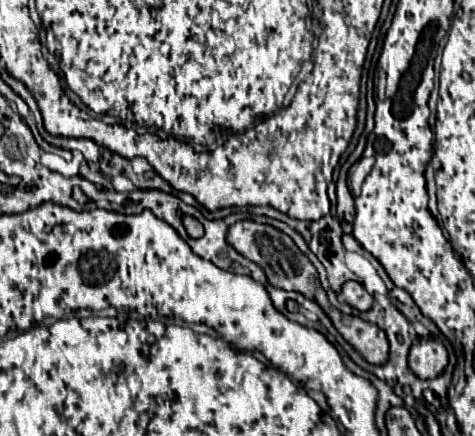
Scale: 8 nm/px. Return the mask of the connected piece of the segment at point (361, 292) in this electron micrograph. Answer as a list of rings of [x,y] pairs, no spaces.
[[[346,281],[342,285],[342,295],[344,295],[344,301],[358,311],[368,311],[374,303],[372,295],[358,281]]]

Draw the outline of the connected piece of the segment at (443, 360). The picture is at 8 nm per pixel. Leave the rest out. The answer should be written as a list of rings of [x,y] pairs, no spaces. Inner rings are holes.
[[[426,337],[426,339],[420,339],[418,345],[414,343],[410,347],[408,367],[416,377],[434,379],[446,369],[446,365],[448,365],[448,353],[440,341]]]

